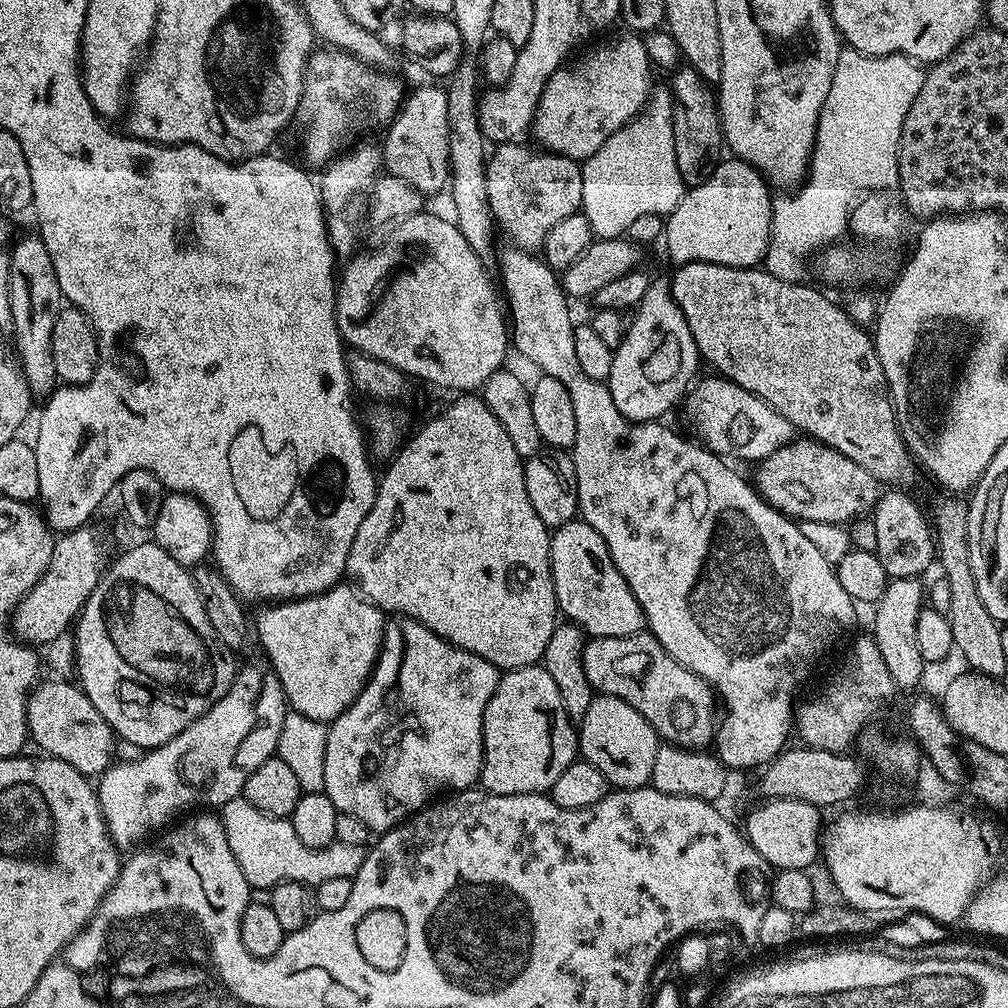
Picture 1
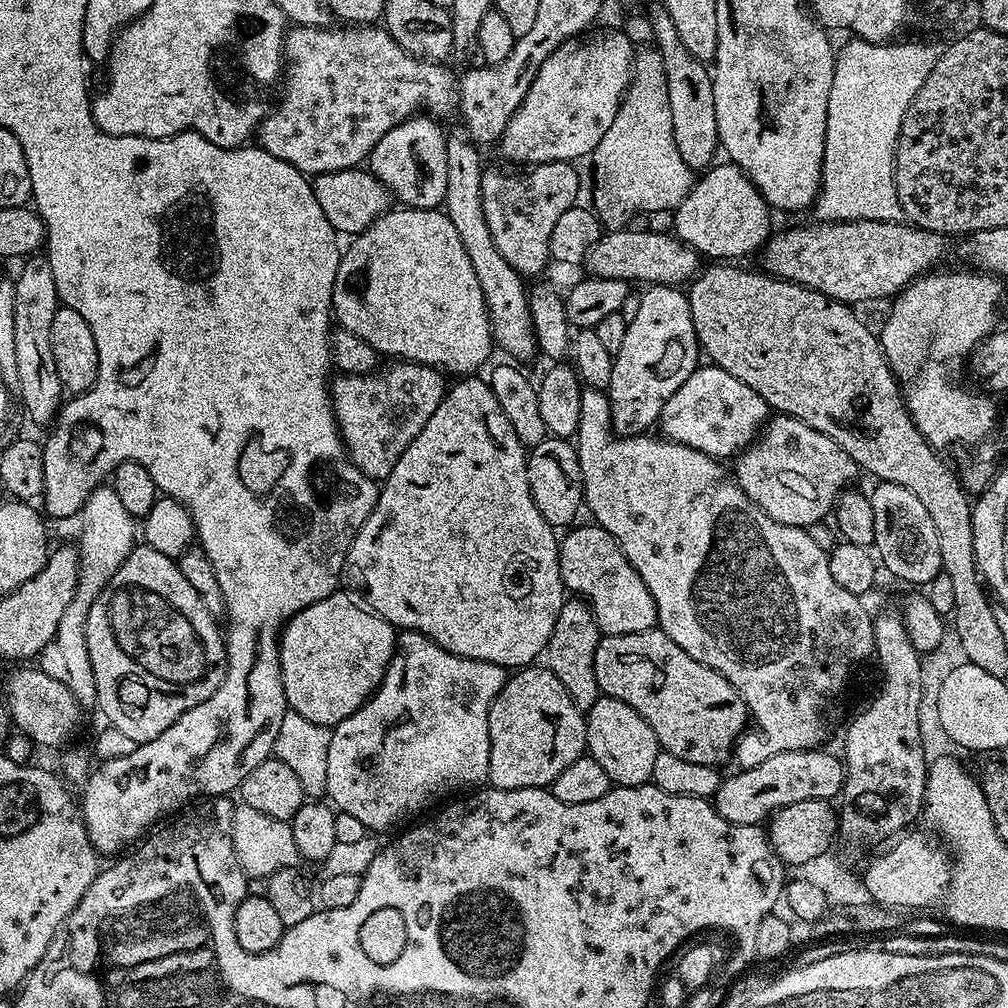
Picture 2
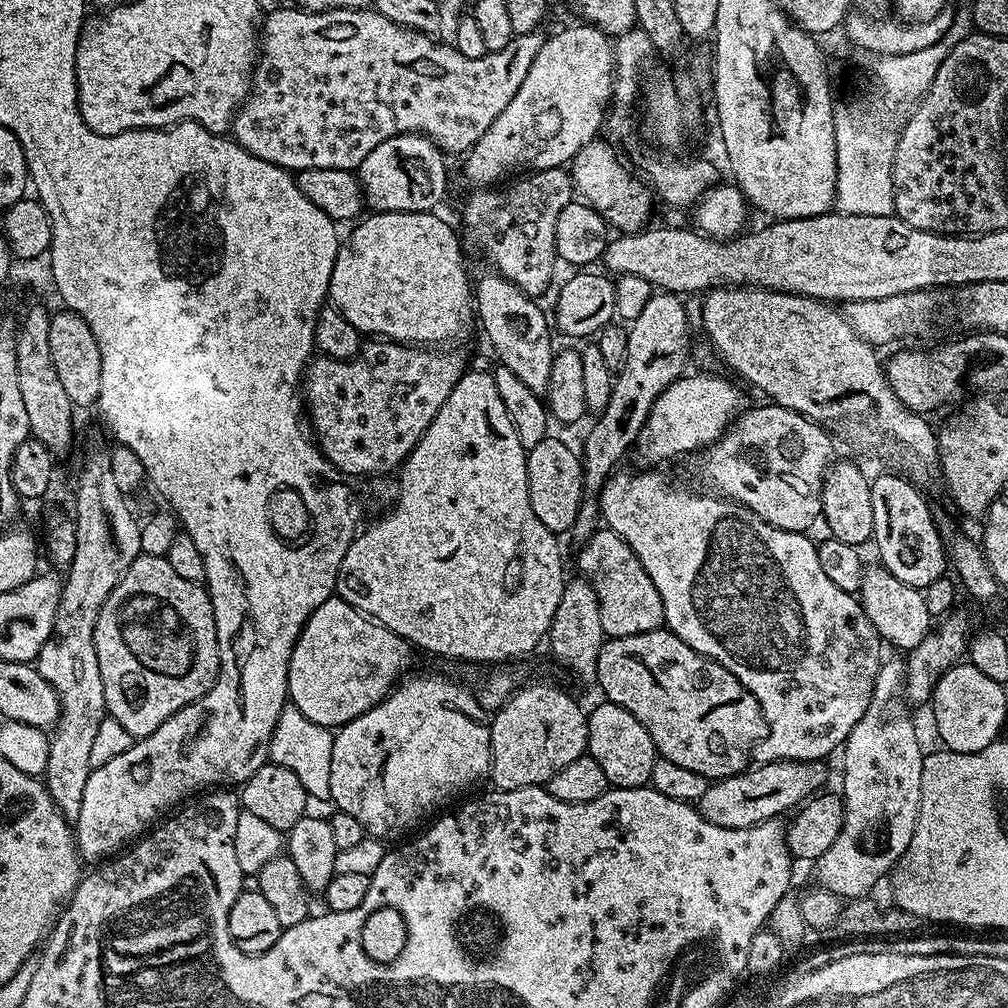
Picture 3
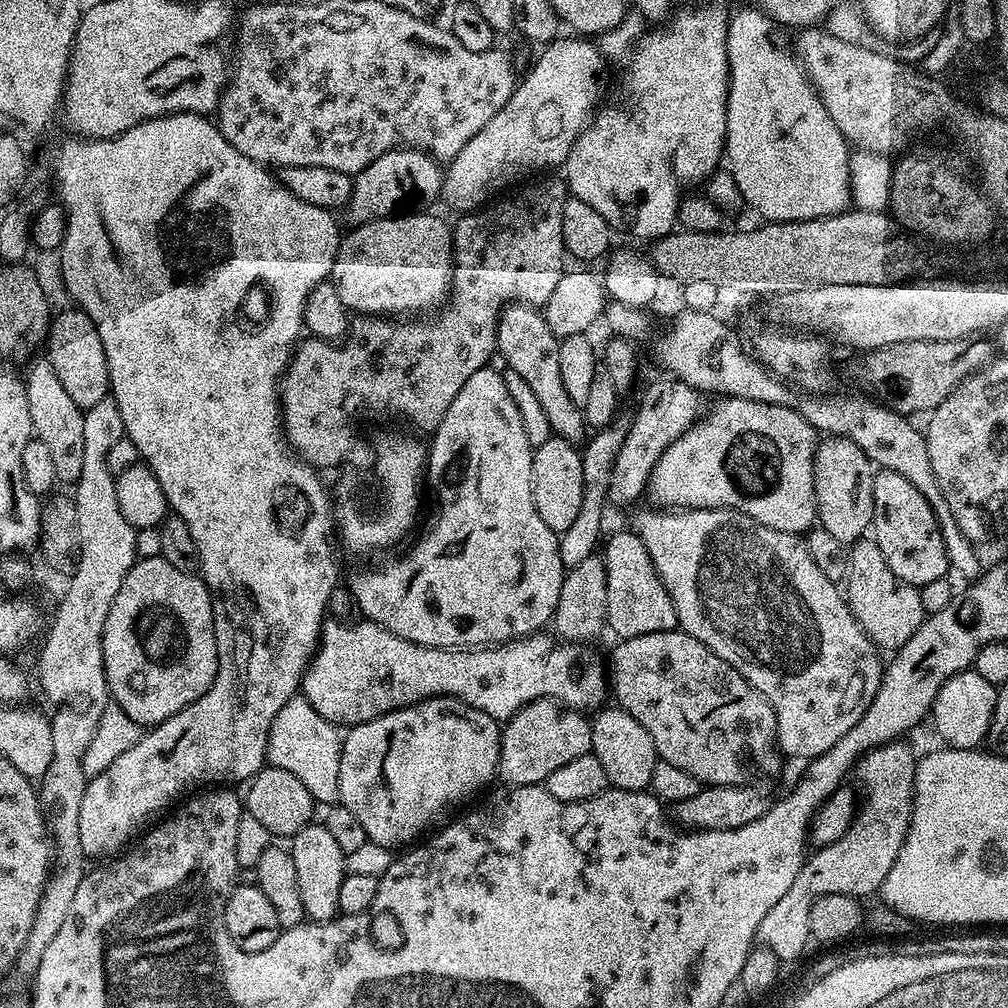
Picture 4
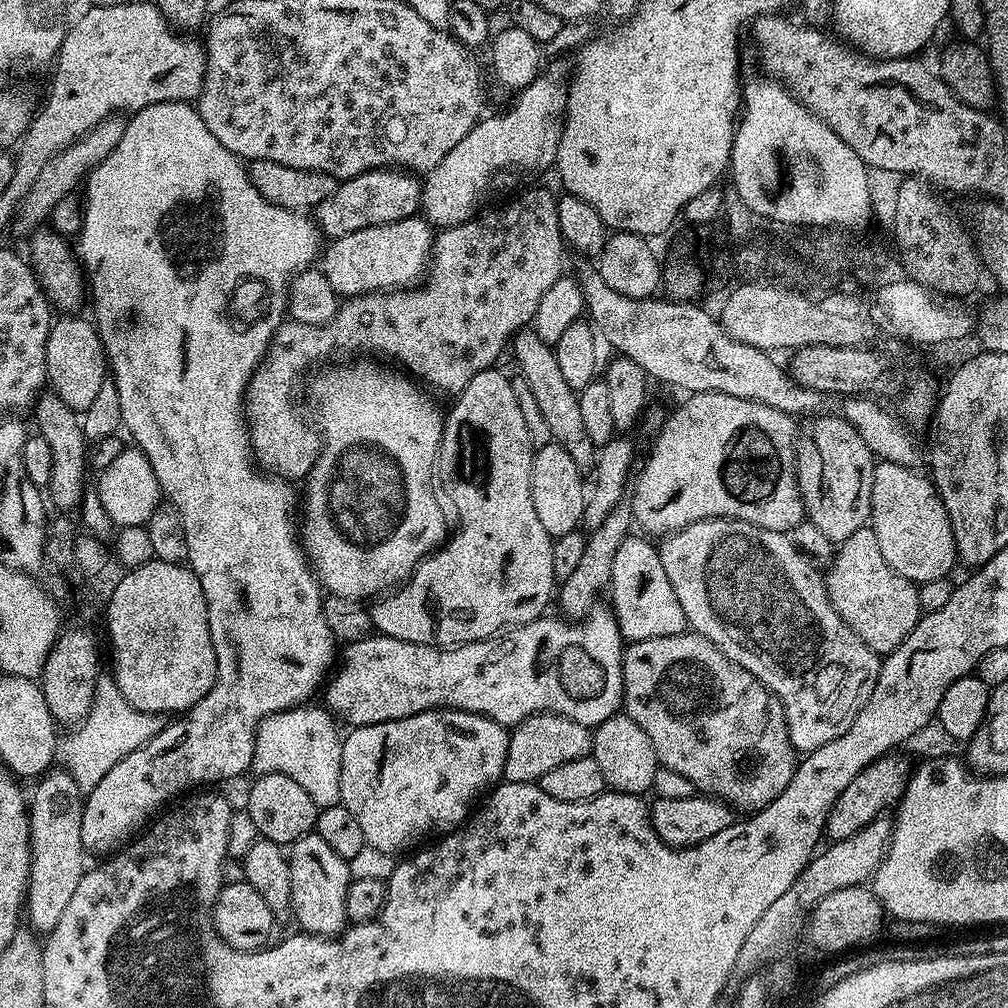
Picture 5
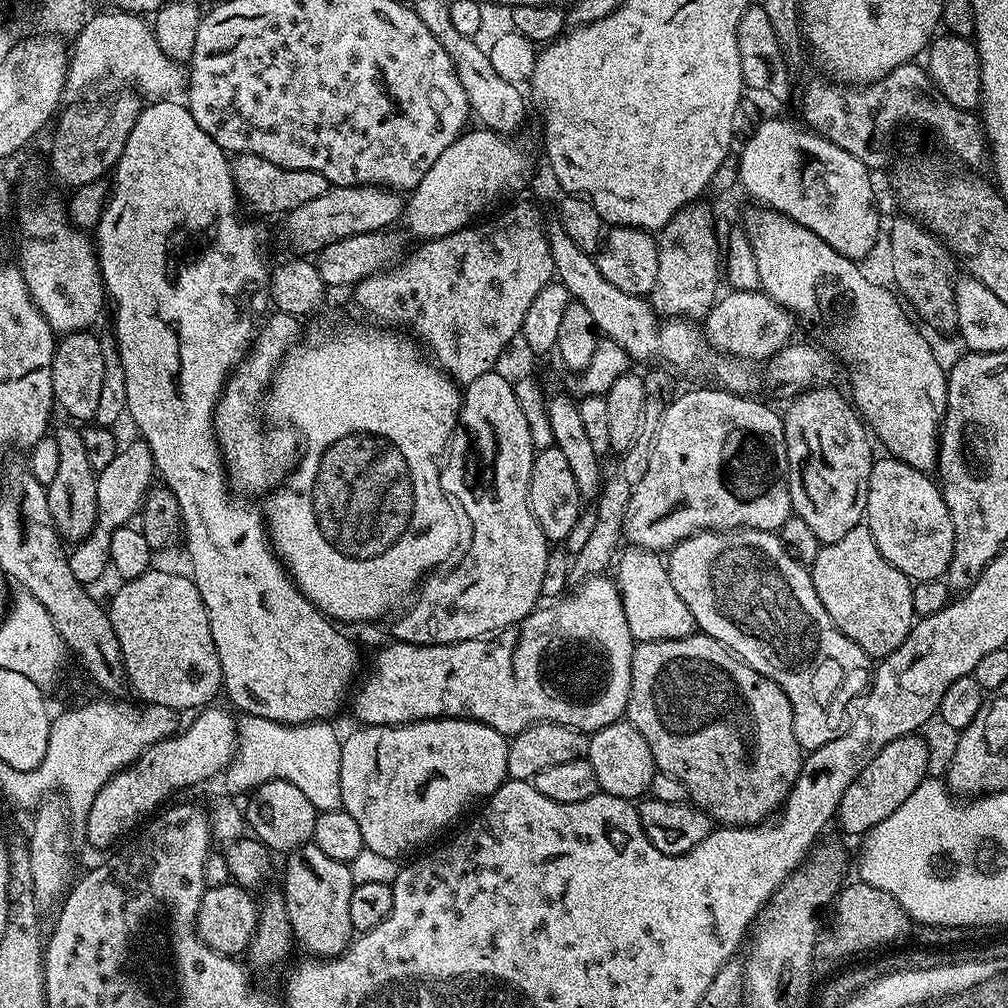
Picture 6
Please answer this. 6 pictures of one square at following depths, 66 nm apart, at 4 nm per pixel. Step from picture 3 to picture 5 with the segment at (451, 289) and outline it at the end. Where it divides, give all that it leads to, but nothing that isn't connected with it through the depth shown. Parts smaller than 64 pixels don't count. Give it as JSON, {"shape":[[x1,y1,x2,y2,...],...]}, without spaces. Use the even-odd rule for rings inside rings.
{"shape":[[419,215,337,236,331,241,333,244,329,248,327,245,322,252,322,270,326,274,326,282,330,282,340,298,360,296,363,292,376,294,381,290,403,290,415,285,425,275,433,239,433,225]]}

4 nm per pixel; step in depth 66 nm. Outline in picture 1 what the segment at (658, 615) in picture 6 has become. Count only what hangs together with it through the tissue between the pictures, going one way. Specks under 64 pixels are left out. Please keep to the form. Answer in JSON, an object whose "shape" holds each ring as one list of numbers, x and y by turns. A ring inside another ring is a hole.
{"shape":[[579,518,566,522,550,536,550,562,556,607,589,637,629,636,645,631,644,611,626,578,612,565,610,550,594,526]]}

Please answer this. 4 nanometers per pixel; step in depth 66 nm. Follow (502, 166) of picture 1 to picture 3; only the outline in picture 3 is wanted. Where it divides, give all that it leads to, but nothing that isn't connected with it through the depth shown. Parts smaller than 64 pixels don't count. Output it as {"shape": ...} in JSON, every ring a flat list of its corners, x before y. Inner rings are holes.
{"shape":[[547,168,503,186,484,186,473,192,476,193,464,208,464,224,473,242,492,263,489,265,524,292,542,291,558,265,554,229,558,226,558,214,574,200,571,175,564,168]]}

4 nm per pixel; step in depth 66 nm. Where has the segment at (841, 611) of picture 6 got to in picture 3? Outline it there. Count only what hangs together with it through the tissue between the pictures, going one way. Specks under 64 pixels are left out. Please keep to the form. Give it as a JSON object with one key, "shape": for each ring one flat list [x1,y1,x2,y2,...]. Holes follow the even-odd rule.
{"shape":[[882,566,875,567,863,569,858,591,859,602,864,607,866,618,870,618,874,630,881,638,885,641,893,640,903,650,911,650,918,646,918,642,922,642,922,638,928,636,934,624,934,617,926,610,923,591,894,578,890,570]]}

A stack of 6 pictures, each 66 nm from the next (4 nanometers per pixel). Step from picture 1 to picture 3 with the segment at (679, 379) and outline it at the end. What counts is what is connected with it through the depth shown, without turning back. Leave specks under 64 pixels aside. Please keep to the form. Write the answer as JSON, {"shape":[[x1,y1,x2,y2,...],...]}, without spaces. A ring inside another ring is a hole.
{"shape":[[657,291,646,302,642,314,631,321,624,361,615,373,610,402,595,417,596,425,584,440,584,500,570,533,583,542,591,538,601,523,600,491,612,473,621,467,620,459,633,451,639,432,650,414,652,403,671,383,685,375,688,364,688,312,679,295]]}

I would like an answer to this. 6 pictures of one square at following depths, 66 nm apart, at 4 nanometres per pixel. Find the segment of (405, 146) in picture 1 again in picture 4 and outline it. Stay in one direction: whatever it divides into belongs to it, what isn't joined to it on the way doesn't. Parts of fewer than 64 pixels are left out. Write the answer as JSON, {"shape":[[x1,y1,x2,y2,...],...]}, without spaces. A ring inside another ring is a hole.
{"shape":[[395,148,370,162,358,173,355,173,353,182,350,184,350,191,346,196,346,208,348,204,348,216,352,219,353,225,369,224,375,220,381,220,387,216,397,214,408,214,413,210,423,209,424,204,432,204,439,201,442,196,442,168,433,157,427,152,420,152,417,148]]}

